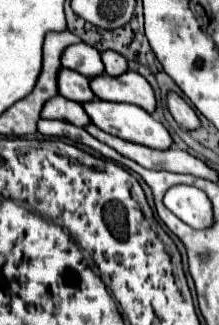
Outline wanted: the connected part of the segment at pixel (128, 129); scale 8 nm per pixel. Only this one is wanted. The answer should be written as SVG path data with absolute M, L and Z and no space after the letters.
M95 98L83 104L83 108L93 120L93 124L107 134L113 134L123 140L143 144L155 150L167 150L173 144L173 138L167 132L167 128L139 106L103 102Z

